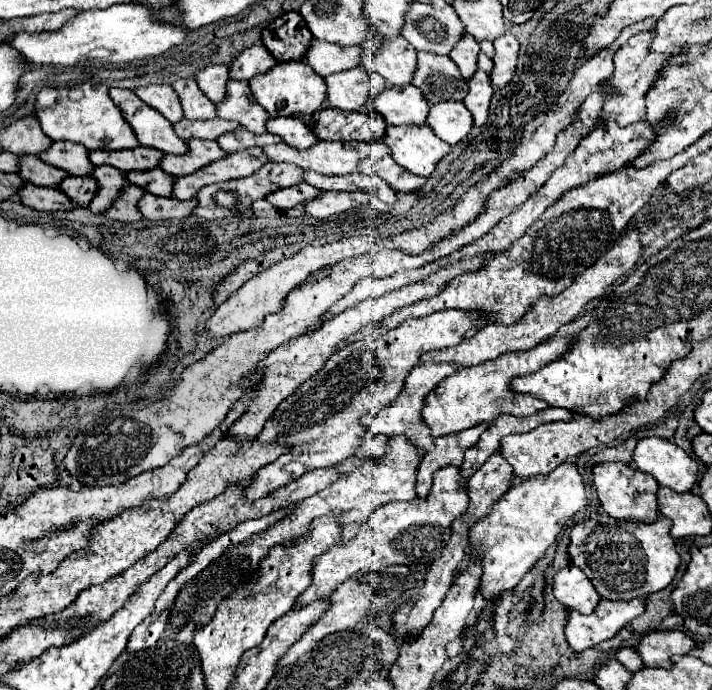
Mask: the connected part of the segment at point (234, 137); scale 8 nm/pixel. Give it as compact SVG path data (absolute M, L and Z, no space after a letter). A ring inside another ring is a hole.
M240 128L238 132L228 132L228 136L222 136L222 140L218 140L220 148L226 148L226 152L238 152L238 150L244 150L244 148L264 148L268 144L278 144L282 142L280 136L274 136L274 134L252 134L244 128Z

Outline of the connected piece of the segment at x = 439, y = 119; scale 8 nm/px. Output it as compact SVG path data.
M442 102L430 106L426 124L434 130L434 134L438 134L438 138L448 142L450 146L462 142L474 128L474 120L464 102Z

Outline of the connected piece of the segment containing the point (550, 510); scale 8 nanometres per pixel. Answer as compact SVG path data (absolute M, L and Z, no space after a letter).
M564 462L554 472L546 474L546 476L536 474L536 476L530 476L530 478L524 478L524 480L516 482L500 500L496 500L492 504L490 512L484 518L480 518L474 524L474 528L470 530L470 534L474 536L470 556L476 556L476 554L484 556L484 560L482 560L484 574L482 574L482 582L480 582L484 596L494 598L494 596L502 594L504 590L514 588L522 580L522 576L544 556L546 548L552 542L556 542L556 538L562 532L562 528L566 526L566 522L578 510L582 510L586 504L588 504L586 488L584 488L584 482L582 482L582 476L580 476L576 462Z

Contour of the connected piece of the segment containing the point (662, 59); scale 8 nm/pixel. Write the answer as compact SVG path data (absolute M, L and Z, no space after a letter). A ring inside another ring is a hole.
M640 32L640 34L632 36L616 52L616 70L614 70L614 76L608 80L608 84L614 84L614 88L618 88L618 92L622 92L622 96L616 96L614 100L608 100L608 104L604 104L602 122L616 120L618 124L626 126L626 124L644 120L644 116L646 116L646 94L656 86L656 80L660 78L658 72L672 58L670 54L650 52L650 44L652 44L654 36L656 36L656 32Z

